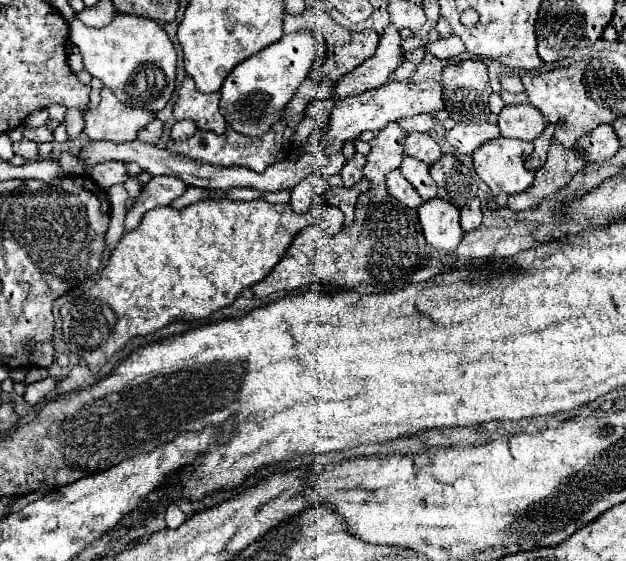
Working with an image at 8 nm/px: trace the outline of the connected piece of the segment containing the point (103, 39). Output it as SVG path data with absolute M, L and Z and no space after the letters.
M117 13L113 23L101 29L85 27L77 19L69 25L69 40L79 47L85 71L91 77L101 79L121 103L147 109L151 113L159 113L167 105L175 89L177 53L163 25L157 25L153 19L123 13Z

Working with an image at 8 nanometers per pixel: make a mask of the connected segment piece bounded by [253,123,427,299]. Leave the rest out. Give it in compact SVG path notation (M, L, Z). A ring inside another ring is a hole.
M389 123L375 135L363 169L363 177L371 182L371 187L359 197L355 221L349 227L343 227L335 237L325 235L319 225L309 225L299 231L285 257L263 281L253 285L255 297L267 299L275 291L293 291L311 283L337 285L355 291L363 291L361 287L371 287L369 291L391 291L403 287L409 277L419 271L427 259L427 243L423 239L421 225L417 223L417 209L413 208L419 207L423 201L415 187L409 185L399 171L404 156L403 139L405 133L401 127L397 127L397 123ZM397 199L407 207L403 207ZM363 200L369 200L369 203L363 205Z

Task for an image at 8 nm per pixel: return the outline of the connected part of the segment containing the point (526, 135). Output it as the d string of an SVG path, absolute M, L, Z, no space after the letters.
M531 103L507 105L499 113L499 131L503 137L533 141L543 129L545 119L537 107L531 107Z

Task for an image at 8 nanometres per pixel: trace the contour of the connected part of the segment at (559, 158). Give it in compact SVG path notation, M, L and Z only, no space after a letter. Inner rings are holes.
M553 141L545 165L535 175L533 187L523 191L523 195L511 195L507 199L507 207L511 211L525 211L537 205L543 197L549 197L563 189L571 181L571 177L583 169L583 165L583 159L579 159L575 151Z

